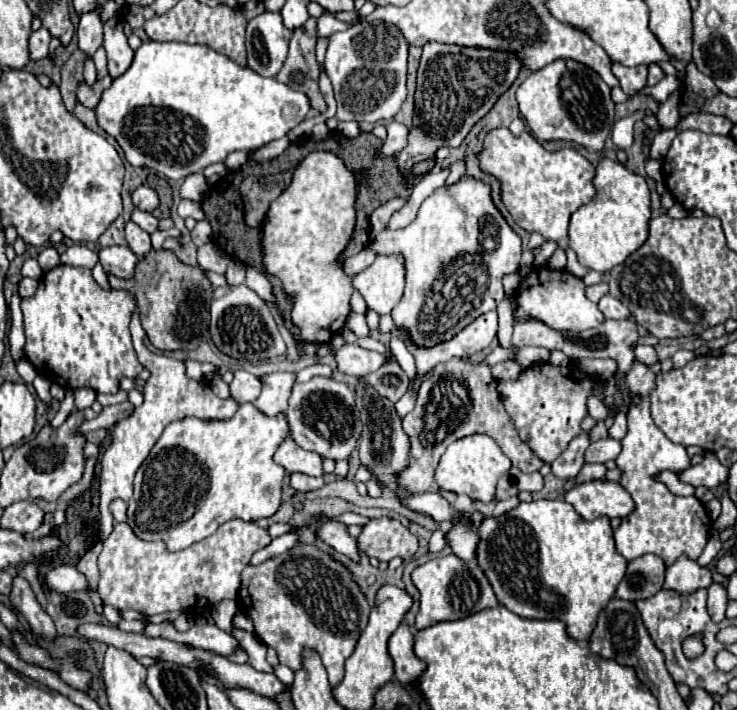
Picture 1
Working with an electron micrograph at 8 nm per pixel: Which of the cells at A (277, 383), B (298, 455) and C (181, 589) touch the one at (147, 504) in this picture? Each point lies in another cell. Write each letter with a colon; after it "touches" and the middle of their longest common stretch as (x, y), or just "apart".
A: touches (266, 413)
B: touches (276, 451)
C: touches (188, 545)

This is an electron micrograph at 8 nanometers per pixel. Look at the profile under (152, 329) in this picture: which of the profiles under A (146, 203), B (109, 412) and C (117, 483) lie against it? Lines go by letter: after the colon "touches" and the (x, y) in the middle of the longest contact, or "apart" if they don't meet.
A: apart
B: apart
C: touches (140, 321)

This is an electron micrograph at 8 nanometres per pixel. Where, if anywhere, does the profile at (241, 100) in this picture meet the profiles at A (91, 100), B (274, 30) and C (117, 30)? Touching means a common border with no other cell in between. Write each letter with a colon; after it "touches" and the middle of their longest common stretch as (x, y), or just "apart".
A: touches (101, 93)
B: touches (259, 73)
C: touches (127, 68)

